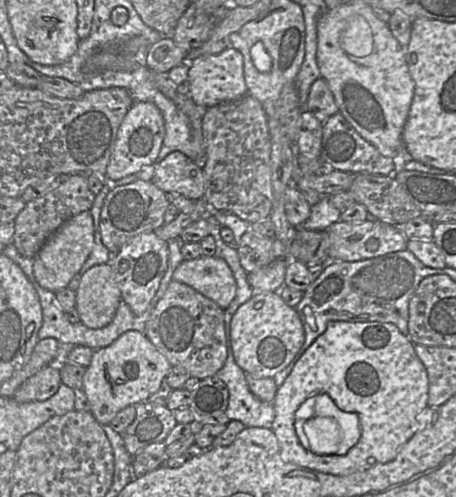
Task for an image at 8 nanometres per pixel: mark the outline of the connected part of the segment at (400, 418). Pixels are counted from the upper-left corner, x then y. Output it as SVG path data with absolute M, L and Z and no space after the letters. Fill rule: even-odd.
M332 321L305 350L284 383L278 387L273 401L275 418L271 430L277 437L280 454L284 461L318 472L347 475L389 462L396 457L398 451L417 431L421 413L428 406L428 393L427 370L416 354L414 343L402 334L395 324L378 321ZM326 392L340 410L354 412L359 417L361 435L357 444L347 454L314 454L301 445L296 434L295 416L298 407L310 400L313 403L313 400L316 400L321 393Z

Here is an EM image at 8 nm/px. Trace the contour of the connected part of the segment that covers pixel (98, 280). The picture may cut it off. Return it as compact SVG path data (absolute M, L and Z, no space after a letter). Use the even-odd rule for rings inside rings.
M107 263L95 265L86 271L75 292L75 309L81 323L92 329L108 325L122 300L113 269Z

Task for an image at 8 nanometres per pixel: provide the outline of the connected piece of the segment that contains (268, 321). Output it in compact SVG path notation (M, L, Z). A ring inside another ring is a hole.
M279 292L255 293L239 306L230 326L236 363L254 377L273 378L294 358L305 342L305 330L296 309L285 303Z

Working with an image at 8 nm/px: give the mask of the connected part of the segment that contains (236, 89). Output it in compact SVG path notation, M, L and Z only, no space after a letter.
M227 47L219 53L201 55L189 62L189 95L197 106L205 108L232 101L247 94L243 77L243 57L241 53Z

